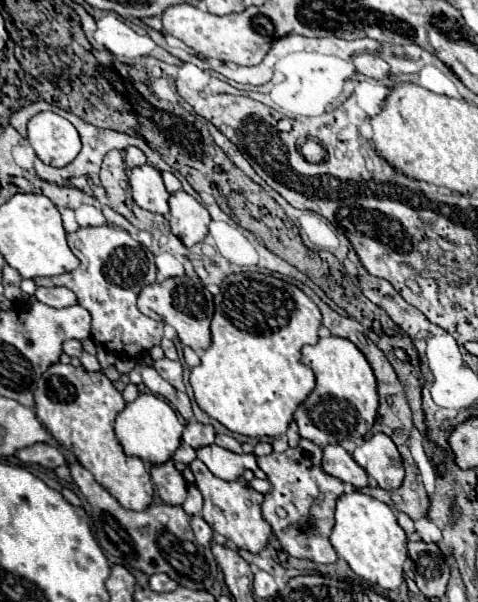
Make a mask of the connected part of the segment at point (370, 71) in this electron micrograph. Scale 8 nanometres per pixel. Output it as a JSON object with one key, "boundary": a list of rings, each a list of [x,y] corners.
{"boundary":[[[360,53],[352,61],[358,73],[372,77],[372,79],[384,79],[390,73],[390,65],[376,53]]]}

